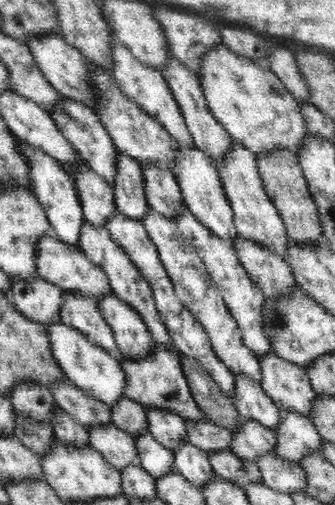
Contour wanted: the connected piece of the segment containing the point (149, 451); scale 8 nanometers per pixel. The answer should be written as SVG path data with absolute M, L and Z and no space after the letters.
M149 431L138 432L134 441L140 458L139 466L149 472L151 476L159 478L168 472L175 471L173 450L157 442Z

